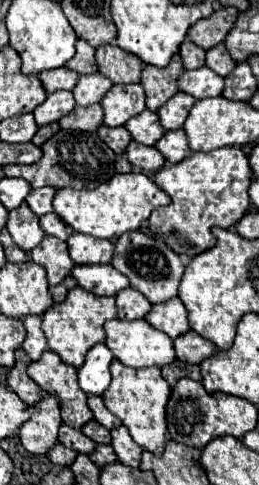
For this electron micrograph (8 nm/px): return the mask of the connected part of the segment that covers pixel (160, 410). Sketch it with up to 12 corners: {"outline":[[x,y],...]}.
{"outline":[[112,361],[104,405],[162,455],[170,385],[158,367]]}

